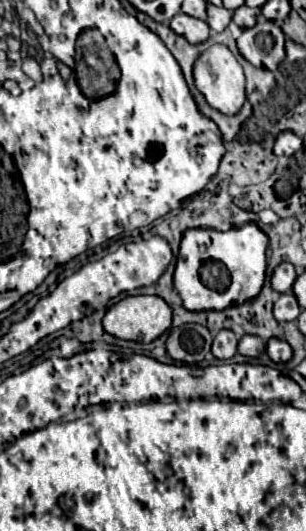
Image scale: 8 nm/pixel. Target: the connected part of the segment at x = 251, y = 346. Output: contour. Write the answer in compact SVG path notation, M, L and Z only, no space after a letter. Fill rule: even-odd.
M244 335L238 341L238 351L244 357L258 357L260 353L264 353L264 349L266 349L266 343L260 337L256 337L256 335Z

